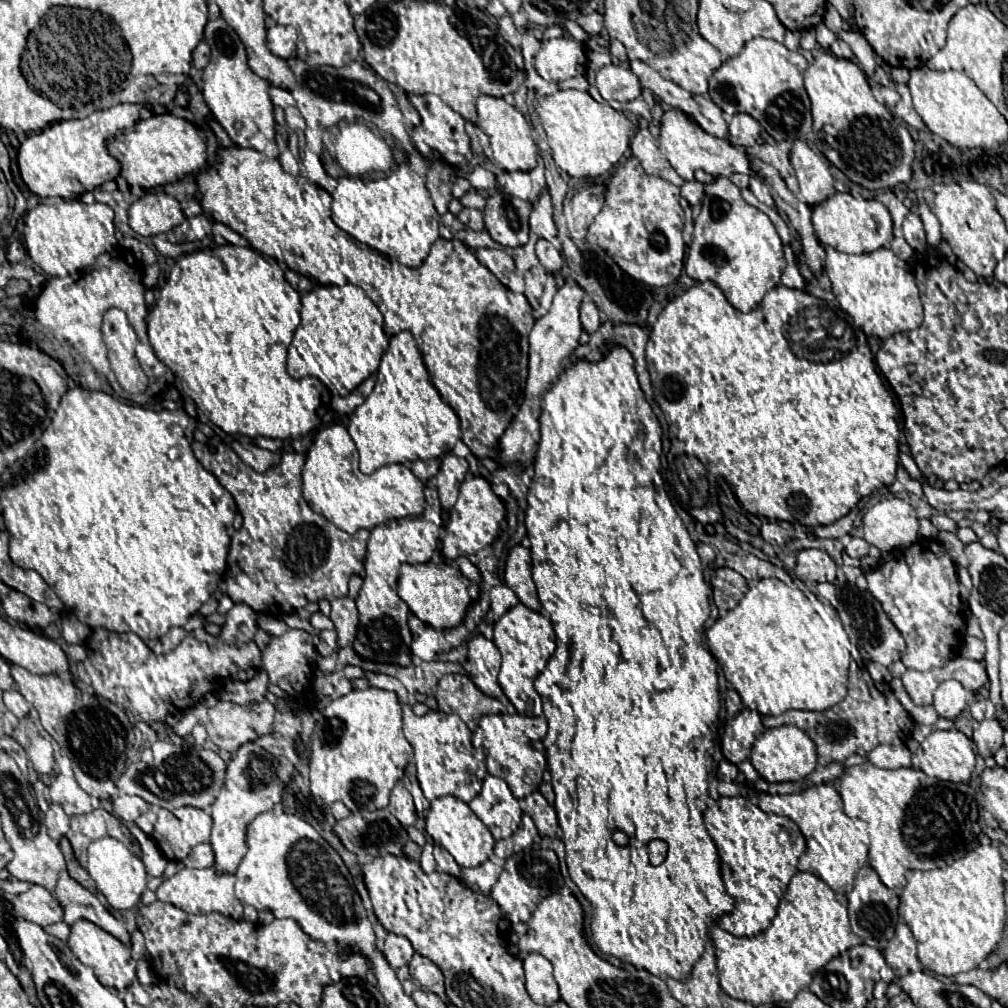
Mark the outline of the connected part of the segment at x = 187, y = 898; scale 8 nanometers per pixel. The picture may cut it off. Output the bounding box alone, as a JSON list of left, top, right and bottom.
[156,868,242,920]

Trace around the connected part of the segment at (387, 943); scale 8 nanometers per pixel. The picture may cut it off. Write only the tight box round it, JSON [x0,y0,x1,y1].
[382,934,414,968]

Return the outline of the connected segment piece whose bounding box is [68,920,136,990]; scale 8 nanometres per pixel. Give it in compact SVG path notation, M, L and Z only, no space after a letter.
M78 920L76 924L72 924L72 932L68 938L68 946L72 948L72 954L86 964L88 968L92 968L96 972L96 978L104 984L104 986L112 986L116 990L124 990L128 984L132 984L136 980L134 974L134 960L130 956L130 950L120 944L118 940L114 940L110 934L106 934L104 930L100 930L98 926L94 926L88 920Z

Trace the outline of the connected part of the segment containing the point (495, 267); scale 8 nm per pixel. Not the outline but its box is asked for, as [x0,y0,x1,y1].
[476,248,514,284]

